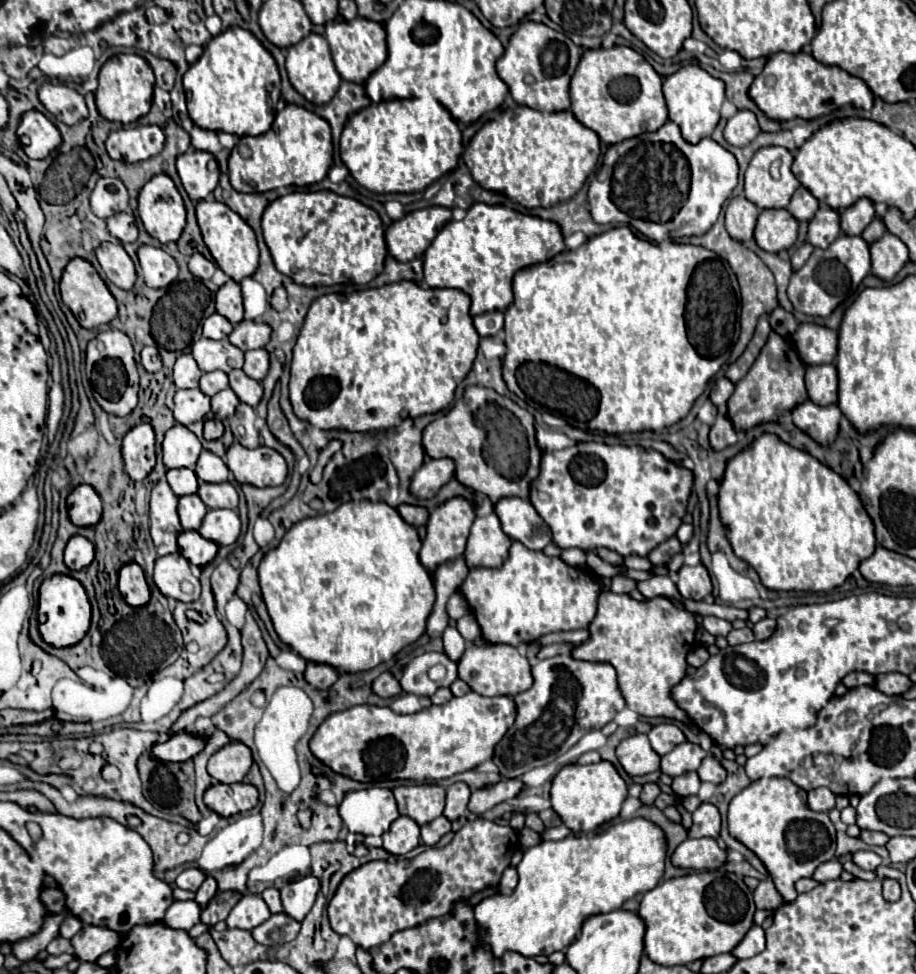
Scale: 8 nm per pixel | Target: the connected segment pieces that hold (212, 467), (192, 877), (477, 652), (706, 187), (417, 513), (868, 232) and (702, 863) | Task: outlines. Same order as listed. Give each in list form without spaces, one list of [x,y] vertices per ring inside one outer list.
[[[204,450],[196,464],[196,476],[204,482],[226,482],[228,468],[216,454],[212,454],[210,450]]]
[[[186,868],[178,878],[176,878],[176,886],[178,888],[182,888],[182,890],[192,890],[192,892],[196,892],[198,888],[200,888],[200,884],[202,884],[202,880],[204,880],[206,876],[202,874],[202,872],[198,872],[198,868]]]
[[[510,644],[496,646],[468,646],[458,662],[458,678],[464,680],[474,692],[482,696],[516,696],[532,686],[532,674],[528,660]]]
[[[668,120],[656,132],[640,134],[606,150],[602,168],[590,182],[588,202],[598,224],[630,224],[648,240],[664,242],[666,238],[706,234],[736,184],[734,154],[712,138],[704,138],[696,146],[684,142],[678,126]]]
[[[402,504],[402,506],[398,506],[398,514],[402,516],[404,522],[408,522],[408,524],[414,526],[414,528],[424,526],[426,520],[428,520],[426,508],[420,508],[420,506],[408,506],[408,504]]]
[[[874,218],[874,220],[866,226],[866,230],[862,232],[862,238],[864,238],[868,244],[872,244],[872,242],[876,242],[878,238],[882,238],[884,232],[886,232],[886,228],[882,228],[882,220]]]
[[[686,838],[672,854],[672,864],[688,870],[716,870],[724,862],[726,850],[720,850],[714,838]]]

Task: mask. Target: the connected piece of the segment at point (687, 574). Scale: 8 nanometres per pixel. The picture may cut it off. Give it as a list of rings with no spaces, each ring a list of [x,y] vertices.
[[[702,564],[682,566],[678,572],[678,590],[684,598],[704,600],[712,592],[712,582],[710,582],[708,570]]]

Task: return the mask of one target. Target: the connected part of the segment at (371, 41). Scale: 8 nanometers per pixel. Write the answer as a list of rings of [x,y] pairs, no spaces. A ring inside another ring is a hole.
[[[360,16],[354,20],[330,20],[330,24],[326,24],[324,36],[330,44],[330,52],[338,74],[354,84],[364,84],[366,78],[386,60],[386,32],[382,24],[374,24],[372,20],[362,20]]]

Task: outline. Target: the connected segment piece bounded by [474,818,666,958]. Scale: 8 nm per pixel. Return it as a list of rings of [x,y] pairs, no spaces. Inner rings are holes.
[[[644,818],[620,822],[616,826],[610,826],[602,834],[600,832],[572,834],[558,842],[540,842],[528,848],[520,864],[516,866],[518,884],[512,894],[498,892],[488,898],[482,898],[474,906],[478,944],[488,944],[494,958],[502,958],[502,954],[510,950],[526,958],[536,958],[540,954],[550,956],[552,952],[564,950],[576,940],[588,916],[618,910],[626,900],[634,898],[636,894],[652,890],[664,876],[664,860],[666,860],[666,844],[662,830]]]

